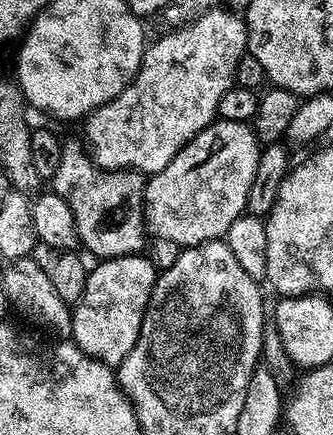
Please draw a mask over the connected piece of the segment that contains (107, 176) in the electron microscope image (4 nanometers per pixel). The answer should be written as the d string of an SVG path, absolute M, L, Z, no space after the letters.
M77 143L64 144L59 169L51 180L52 194L63 197L71 213L75 213L80 246L97 255L98 260L118 259L120 255L140 252L147 240L143 218L146 176L140 171L107 171L98 167L92 154L82 144L81 147Z

